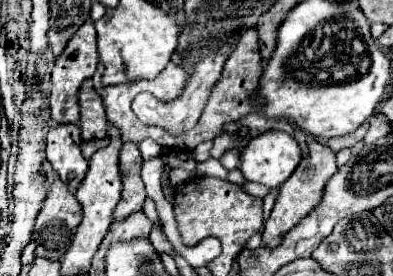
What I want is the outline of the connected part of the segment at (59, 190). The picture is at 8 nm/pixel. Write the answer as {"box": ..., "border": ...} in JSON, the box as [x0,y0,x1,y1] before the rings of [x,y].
{"box":[33,178,81,260],"border":[[[55,178],[49,186],[49,194],[43,202],[43,208],[35,220],[35,228],[33,228],[33,240],[37,244],[37,250],[35,254],[41,256],[41,258],[51,258],[51,260],[61,260],[63,254],[67,252],[73,236],[75,236],[75,230],[81,222],[81,204],[77,202],[77,198],[69,192],[69,188],[59,180]]]}

